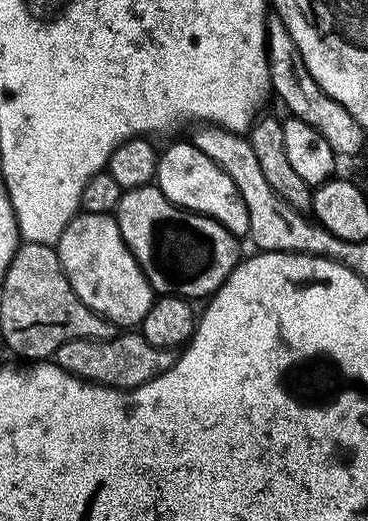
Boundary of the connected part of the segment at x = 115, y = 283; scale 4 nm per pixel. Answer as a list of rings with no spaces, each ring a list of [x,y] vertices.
[[[83,212],[72,216],[63,231],[58,233],[57,251],[63,263],[63,273],[69,278],[73,290],[85,306],[110,320],[116,326],[142,325],[153,303],[151,284],[143,268],[127,249],[121,238],[114,215]]]

